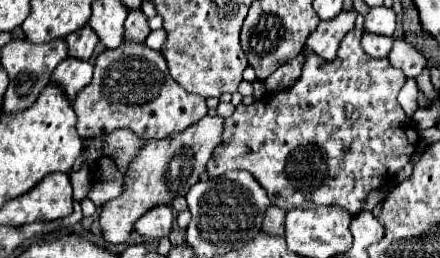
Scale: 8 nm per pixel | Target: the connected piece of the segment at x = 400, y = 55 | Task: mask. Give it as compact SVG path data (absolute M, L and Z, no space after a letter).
M404 39L394 41L388 61L392 63L392 67L400 69L404 73L404 77L416 77L424 71L424 59L420 59L420 55L416 55L416 51L412 51L412 47L408 47L408 43L404 43Z

